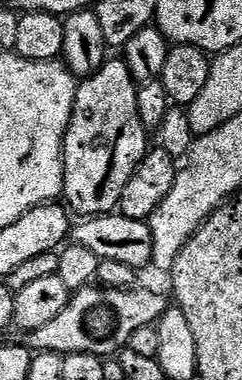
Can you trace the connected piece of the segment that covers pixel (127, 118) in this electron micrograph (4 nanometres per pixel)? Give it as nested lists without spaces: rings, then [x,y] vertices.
[[[122,59],[105,60],[104,65],[96,73],[83,78],[76,86],[76,102],[64,136],[64,192],[62,197],[67,208],[73,214],[81,213],[79,215],[81,218],[115,214],[119,210],[122,191],[126,183],[130,181],[130,175],[148,154],[150,133],[145,129],[142,119],[139,118],[137,88],[138,82],[130,75],[128,65]]]

